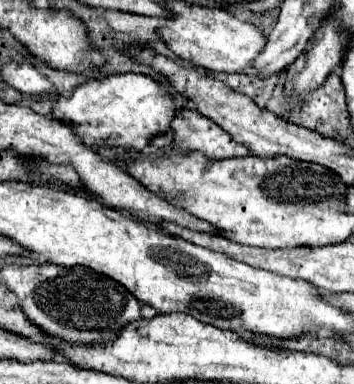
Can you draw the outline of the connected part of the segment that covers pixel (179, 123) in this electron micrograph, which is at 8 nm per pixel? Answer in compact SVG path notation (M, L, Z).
M190 106L178 108L178 114L172 120L172 136L174 150L198 150L212 160L250 154L246 146L238 144L216 122L210 122L210 118L204 118Z

